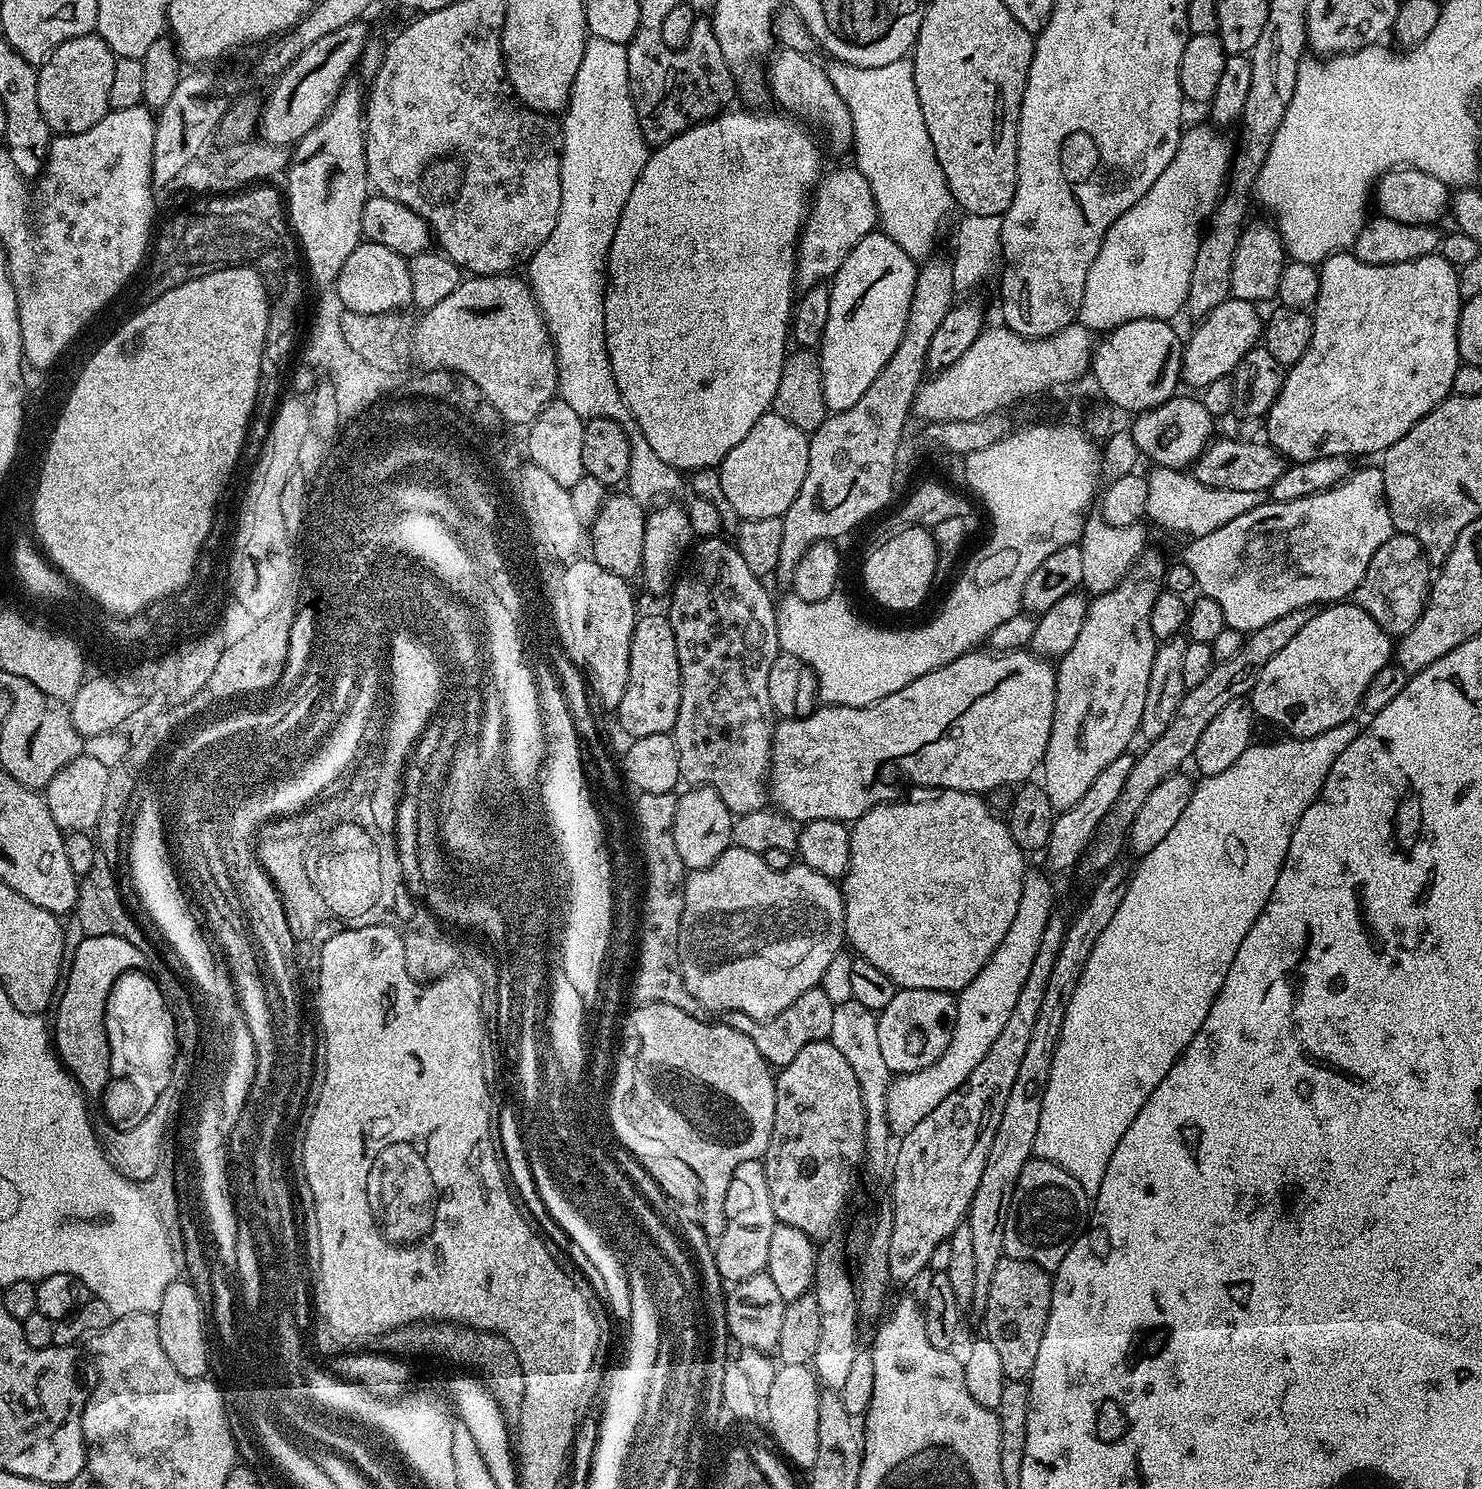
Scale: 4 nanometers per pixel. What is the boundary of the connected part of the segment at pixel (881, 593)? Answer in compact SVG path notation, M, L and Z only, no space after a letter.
M915 526L901 527L901 532L884 540L864 560L864 588L884 608L892 612L912 612L928 596L932 583L938 580L936 575L936 543L931 531Z

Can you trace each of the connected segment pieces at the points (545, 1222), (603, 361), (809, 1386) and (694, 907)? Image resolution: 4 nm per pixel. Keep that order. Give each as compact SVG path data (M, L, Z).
M520 1134L499 1137L498 1152L502 1157L506 1187L512 1191L512 1203L518 1206L518 1214L522 1218L526 1218L530 1230L534 1230L534 1234L538 1234L538 1238L542 1238L542 1246L546 1246L546 1250L550 1253L550 1258L554 1258L554 1262L558 1262L566 1270L571 1270L581 1281L592 1280L592 1284L595 1286L593 1288L585 1287L583 1294L588 1299L588 1305L592 1307L593 1312L597 1314L603 1313L606 1308L606 1286L600 1284L602 1276L598 1274L598 1269L594 1267L594 1262L590 1262L590 1258L586 1258L586 1254L582 1254L582 1250L578 1250L578 1246L566 1234L566 1230L562 1230L562 1226L558 1226L558 1222L554 1222L550 1210L546 1210L546 1206L538 1194L538 1186L535 1185L530 1162L527 1160L524 1138Z
M597 36L589 39L582 54L582 66L578 66L578 74L574 78L568 107L562 116L562 131L564 134L564 150L560 154L562 202L558 222L554 222L554 230L550 230L550 238L542 242L540 249L532 255L526 265L526 271L528 271L526 279L533 294L536 295L536 305L544 313L548 333L552 335L552 345L556 347L556 368L560 372L558 396L571 408L576 409L578 415L583 416L585 421L594 418L610 418L622 426L630 442L630 470L626 488L631 495L641 502L676 498L680 487L683 484L685 487L685 477L684 480L680 477L683 476L681 469L671 468L666 462L662 462L662 458L654 454L650 442L646 442L646 434L642 434L638 422L630 414L630 406L626 406L618 390L618 382L614 382L614 374L606 350L604 285L608 247L614 238L614 230L618 226L622 206L626 206L626 198L630 198L630 190L634 190L634 182L638 182L638 174L642 174L650 155L650 145L642 138L642 130L638 126L636 117L636 107L630 94L628 50L625 45L618 42L606 42L606 38Z
M780 1364L774 1374L774 1382L770 1385L770 1394L766 1401L768 1428L776 1439L775 1447L779 1455L796 1468L804 1468L803 1470L810 1470L814 1466L814 1458L818 1458L818 1402L821 1391L815 1371L809 1365Z
M730 846L708 868L687 873L678 934L680 973L686 990L714 1014L741 1012L761 1022L775 1020L790 1002L821 983L827 966L845 944L841 885L802 862L786 870L770 870L761 853Z

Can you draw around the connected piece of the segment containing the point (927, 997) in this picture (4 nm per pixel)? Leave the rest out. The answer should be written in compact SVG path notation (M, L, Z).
M902 988L877 1017L879 1049L892 1074L917 1072L942 1058L950 1046L956 1021L956 996L951 992Z

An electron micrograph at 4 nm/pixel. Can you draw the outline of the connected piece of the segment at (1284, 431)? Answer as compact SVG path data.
M1351 251L1335 252L1329 260L1319 265L1320 269L1320 293L1314 305L1312 317L1312 337L1306 354L1294 365L1287 369L1284 377L1284 385L1274 402L1274 406L1268 411L1266 423L1268 423L1267 443L1271 444L1281 456L1297 464L1305 464L1311 460L1330 458L1331 456L1372 456L1383 454L1387 448L1394 446L1402 434L1406 434L1430 410L1434 410L1443 400L1447 400L1454 382L1454 374L1462 363L1458 350L1458 322L1460 321L1460 309L1462 297L1458 290L1458 272L1446 258L1439 254L1414 258L1410 262L1398 262L1397 264L1367 264L1362 262Z

